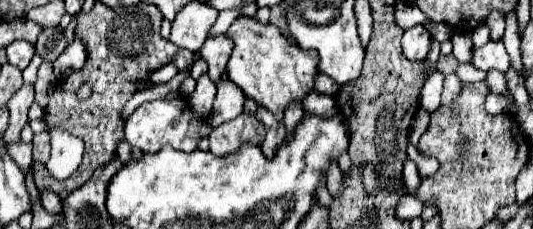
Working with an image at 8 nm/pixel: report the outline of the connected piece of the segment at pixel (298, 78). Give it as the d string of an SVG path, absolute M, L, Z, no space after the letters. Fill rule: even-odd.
M240 16L226 34L234 40L234 50L228 60L228 78L242 88L246 98L270 110L278 120L284 118L290 102L302 102L306 94L314 90L314 78L318 74L316 52L302 52L294 42L286 40L274 24Z

